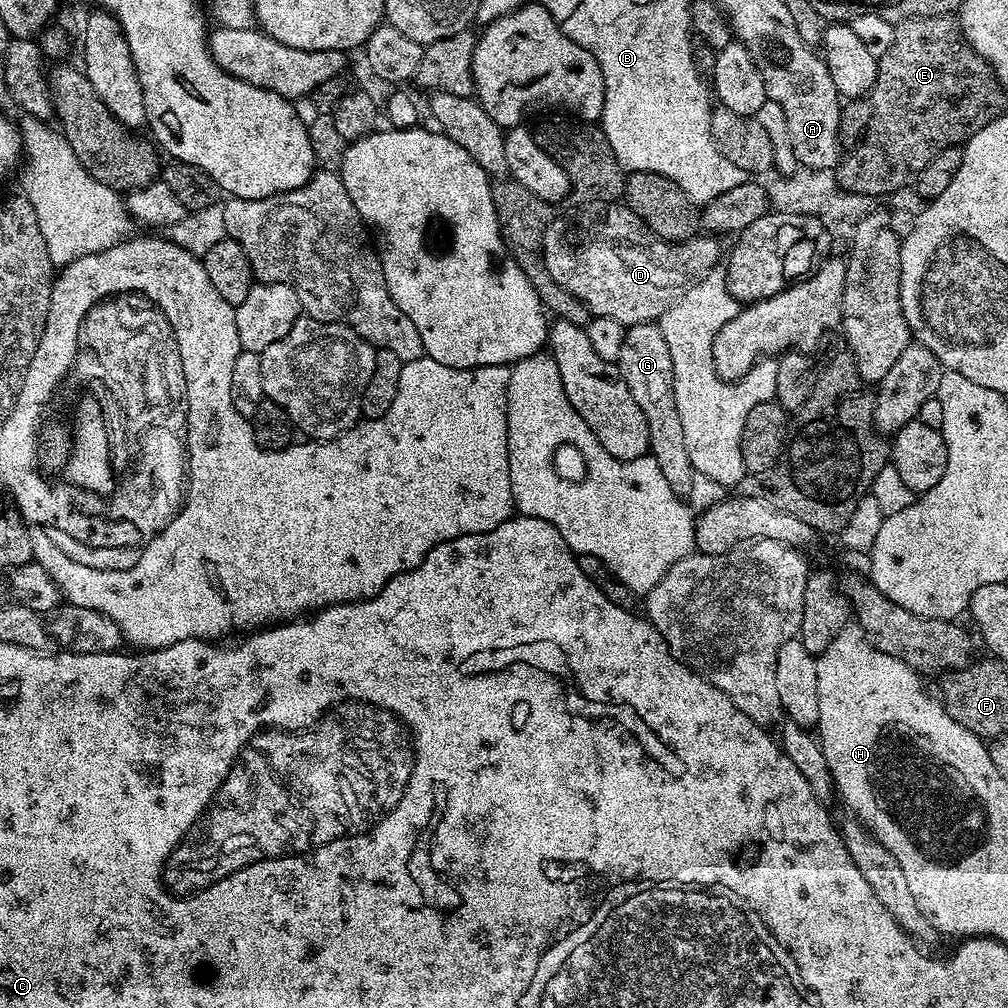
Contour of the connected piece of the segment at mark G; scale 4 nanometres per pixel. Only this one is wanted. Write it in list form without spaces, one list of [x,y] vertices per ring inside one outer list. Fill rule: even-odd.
[[[656,322],[633,324],[625,332],[628,333],[620,344],[620,360],[618,359],[620,377],[626,382],[630,394],[634,394],[634,402],[638,402],[642,414],[646,414],[646,426],[650,426],[648,450],[658,462],[658,470],[662,470],[662,478],[666,478],[670,490],[674,490],[677,496],[687,497],[687,492],[692,488],[694,473],[690,454],[686,450],[686,437],[682,434],[682,422],[678,419],[678,406],[674,402],[674,366],[670,366],[670,350],[666,347],[666,338],[662,338],[662,330]]]

